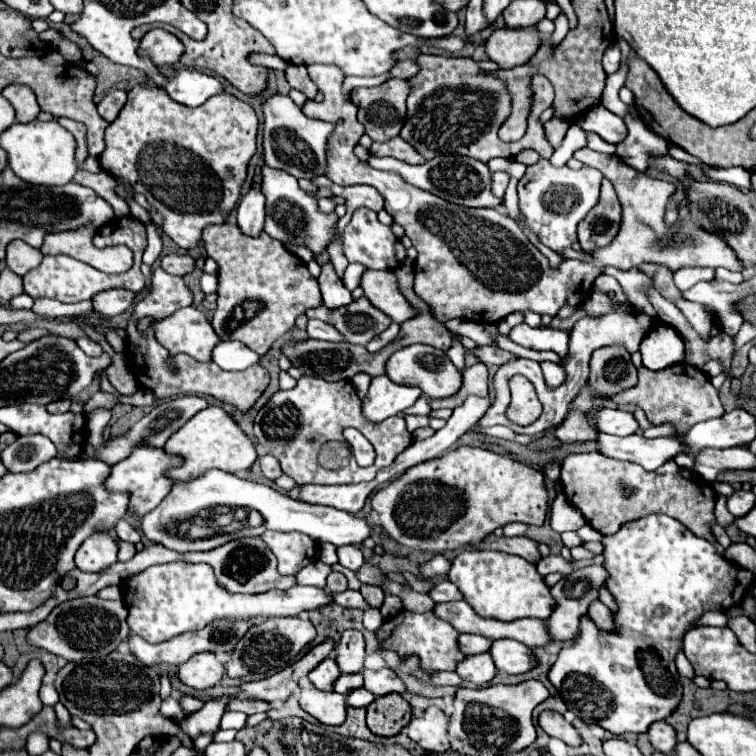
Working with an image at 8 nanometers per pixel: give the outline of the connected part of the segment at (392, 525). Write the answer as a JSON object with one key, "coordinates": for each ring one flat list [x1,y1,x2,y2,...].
{"coordinates":[[461,446,441,458,417,464,381,488,373,500,383,530,401,546,437,552,481,542,509,522,543,526,549,510,545,476,533,466,479,446]]}

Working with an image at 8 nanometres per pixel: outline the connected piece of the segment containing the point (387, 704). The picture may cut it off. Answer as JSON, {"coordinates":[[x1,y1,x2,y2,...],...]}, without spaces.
{"coordinates":[[379,696,367,708,367,726,377,736,395,736,411,722,411,716,411,706,403,696]]}

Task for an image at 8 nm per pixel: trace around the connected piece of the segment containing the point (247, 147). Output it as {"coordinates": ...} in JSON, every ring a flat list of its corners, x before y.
{"coordinates":[[139,84,129,90,129,98,115,122,105,130,105,152,101,154,101,168,113,176,125,176,135,192,141,192,165,218,161,226,173,242,183,248,195,248,201,240,201,230,209,224,223,224,229,212,237,206,241,196,241,186,245,182,245,172,251,156,255,154,257,138,257,116,253,108,233,94,221,92,199,108,177,106,161,90,149,90]]}

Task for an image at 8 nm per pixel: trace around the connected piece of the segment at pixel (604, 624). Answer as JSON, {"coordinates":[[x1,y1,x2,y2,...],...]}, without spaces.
{"coordinates":[[601,600,593,602,593,606,589,610,589,618,593,618,595,626,599,630,603,630,603,632,615,632,617,630,617,626,613,622,613,614,609,612,609,608]]}

